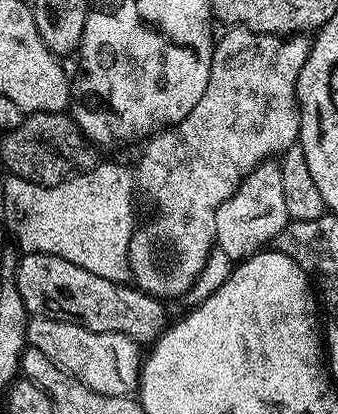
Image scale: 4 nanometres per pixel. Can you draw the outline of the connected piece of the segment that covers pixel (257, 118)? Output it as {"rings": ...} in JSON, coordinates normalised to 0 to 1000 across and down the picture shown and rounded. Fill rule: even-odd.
{"rings":[[[707,63],[678,65],[666,77],[675,80],[654,97],[648,89],[636,99],[621,188],[574,266],[562,266],[538,295],[459,321],[423,350],[414,399],[396,406],[411,461],[438,471],[462,514],[441,541],[417,539],[385,575],[379,652],[399,693],[441,715],[488,720],[571,703],[633,601],[645,498],[692,469],[710,437],[725,435],[763,399],[796,382],[837,377],[846,360],[888,336],[888,251],[876,242],[876,210],[882,179],[923,118],[914,89],[754,77]]]}

